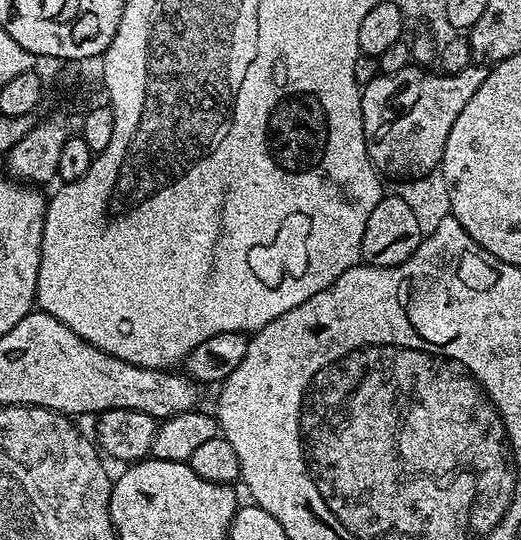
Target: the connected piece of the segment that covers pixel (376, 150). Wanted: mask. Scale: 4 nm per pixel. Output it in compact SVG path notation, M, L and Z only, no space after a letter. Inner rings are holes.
M471 62L463 72L439 74L422 66L409 66L398 73L378 74L366 84L360 103L366 152L379 173L415 178L435 171L442 163L452 122L468 106L472 94L484 86L485 67Z

